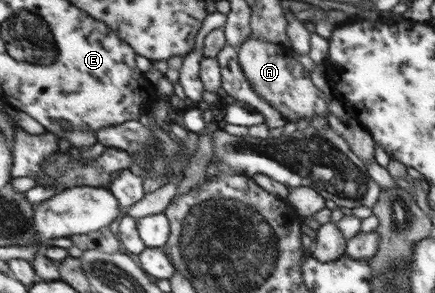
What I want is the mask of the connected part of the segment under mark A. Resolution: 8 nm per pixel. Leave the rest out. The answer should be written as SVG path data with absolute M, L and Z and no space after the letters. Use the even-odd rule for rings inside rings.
M249 37L238 45L236 53L238 54L236 60L250 88L265 103L272 106L273 110L281 113L286 121L297 122L313 115L323 117L327 113L327 105L321 99L321 93L311 85L305 69L292 56L290 48Z

